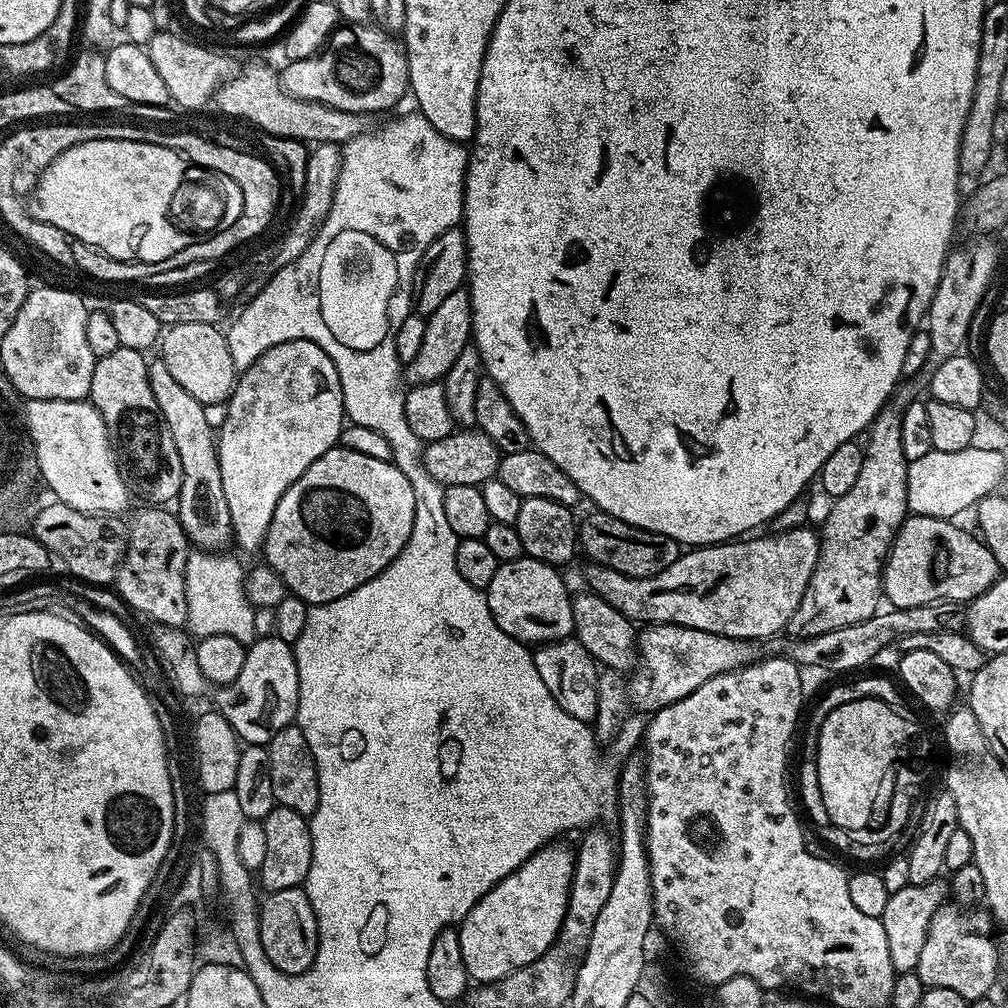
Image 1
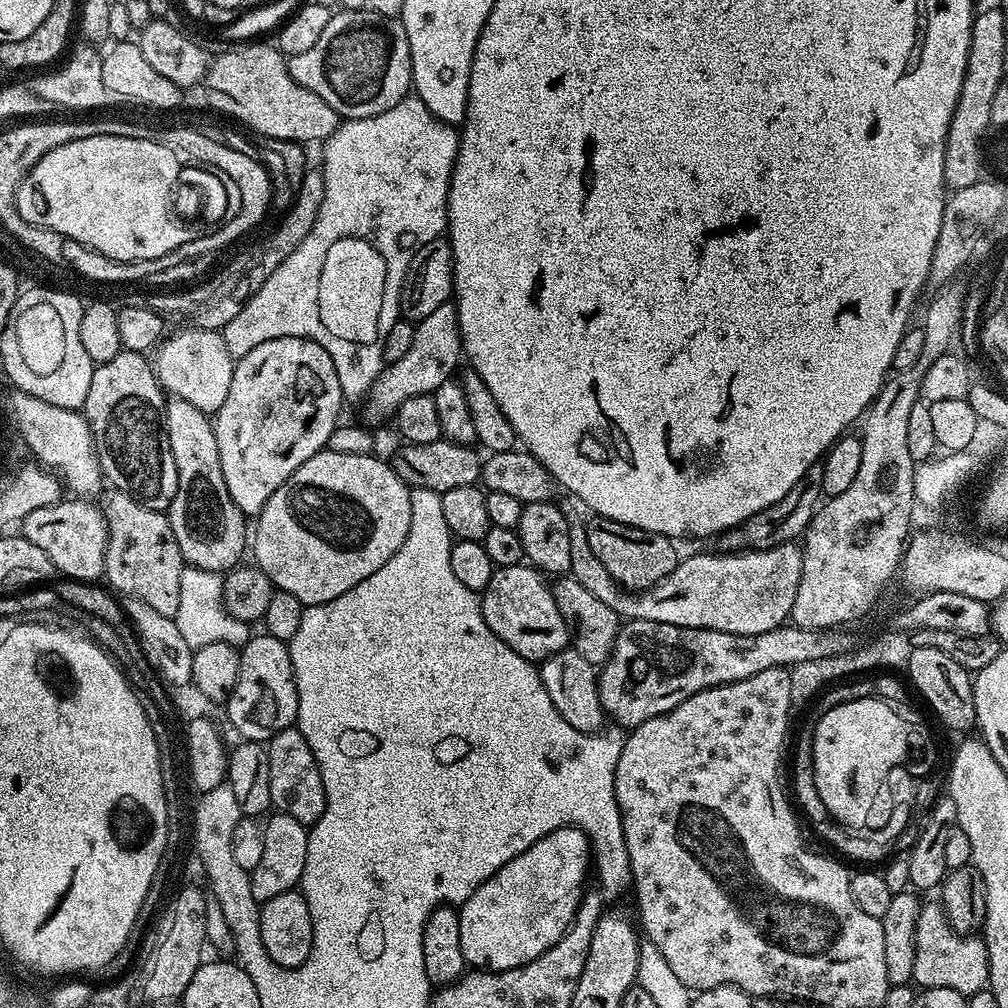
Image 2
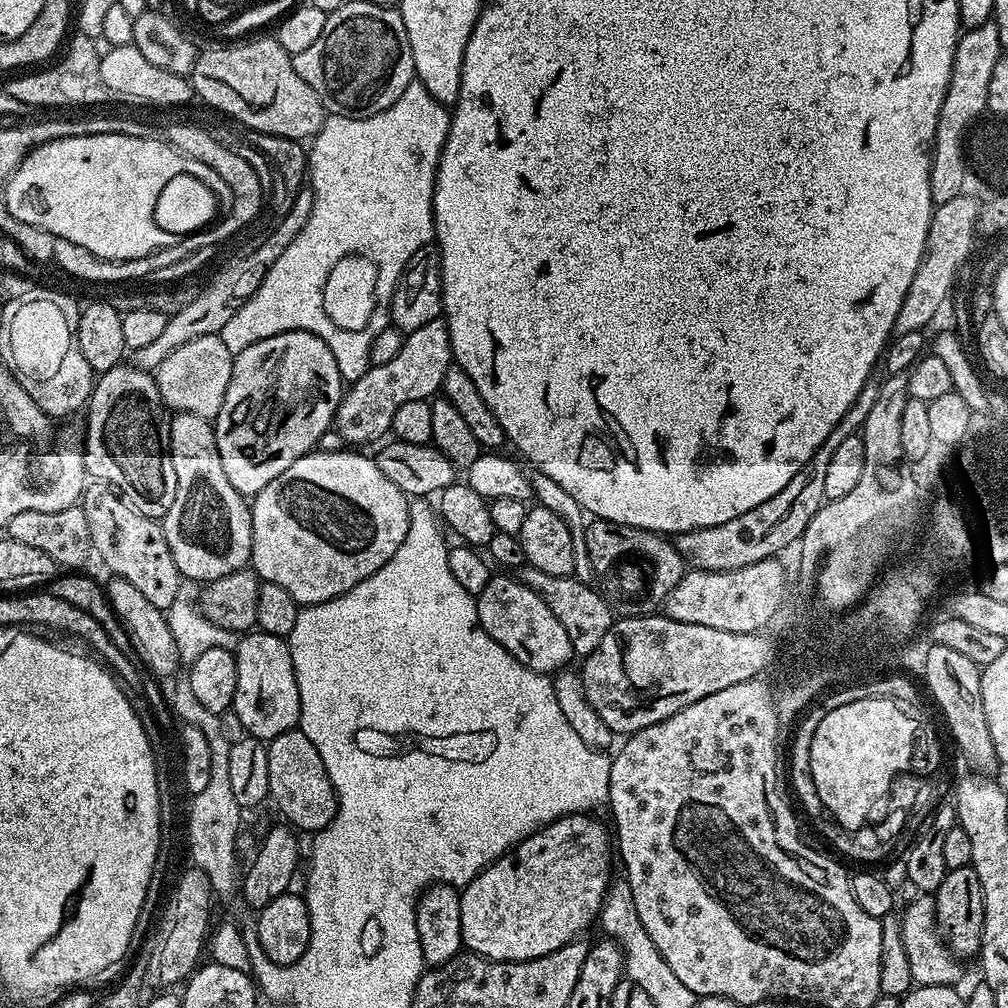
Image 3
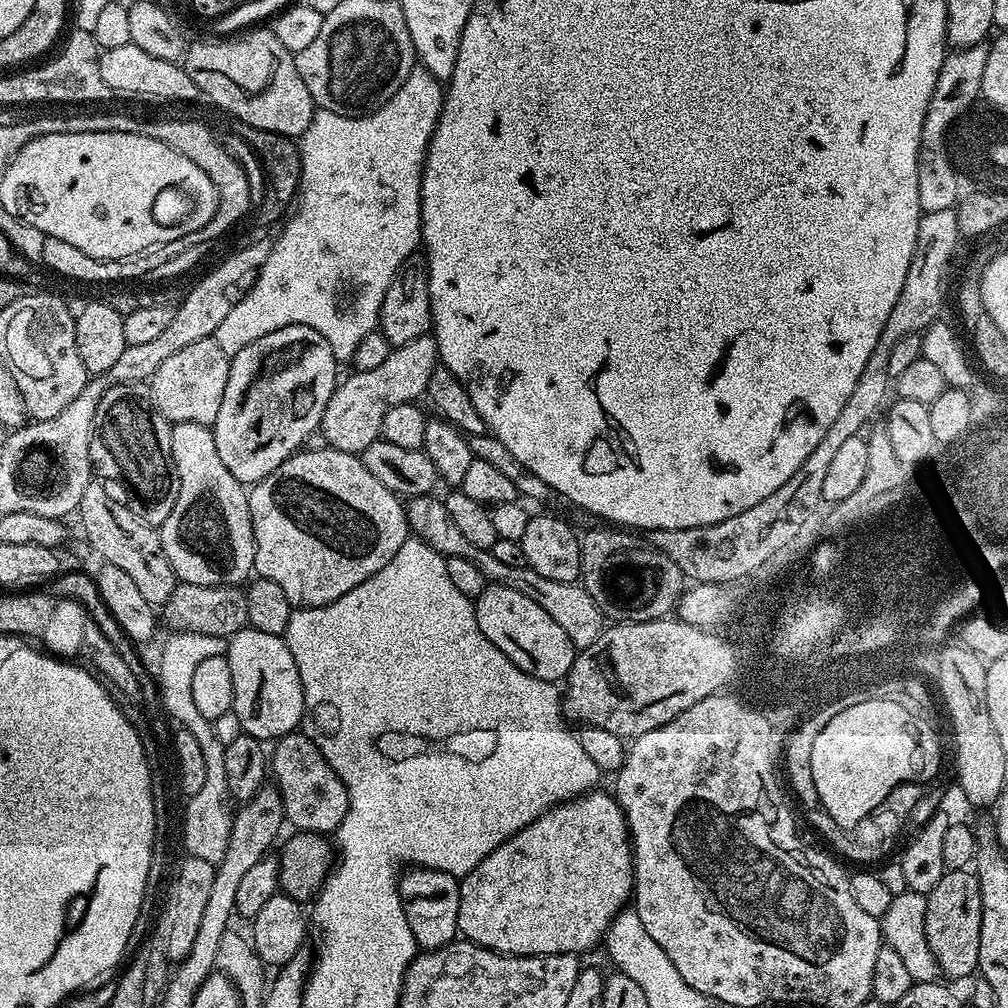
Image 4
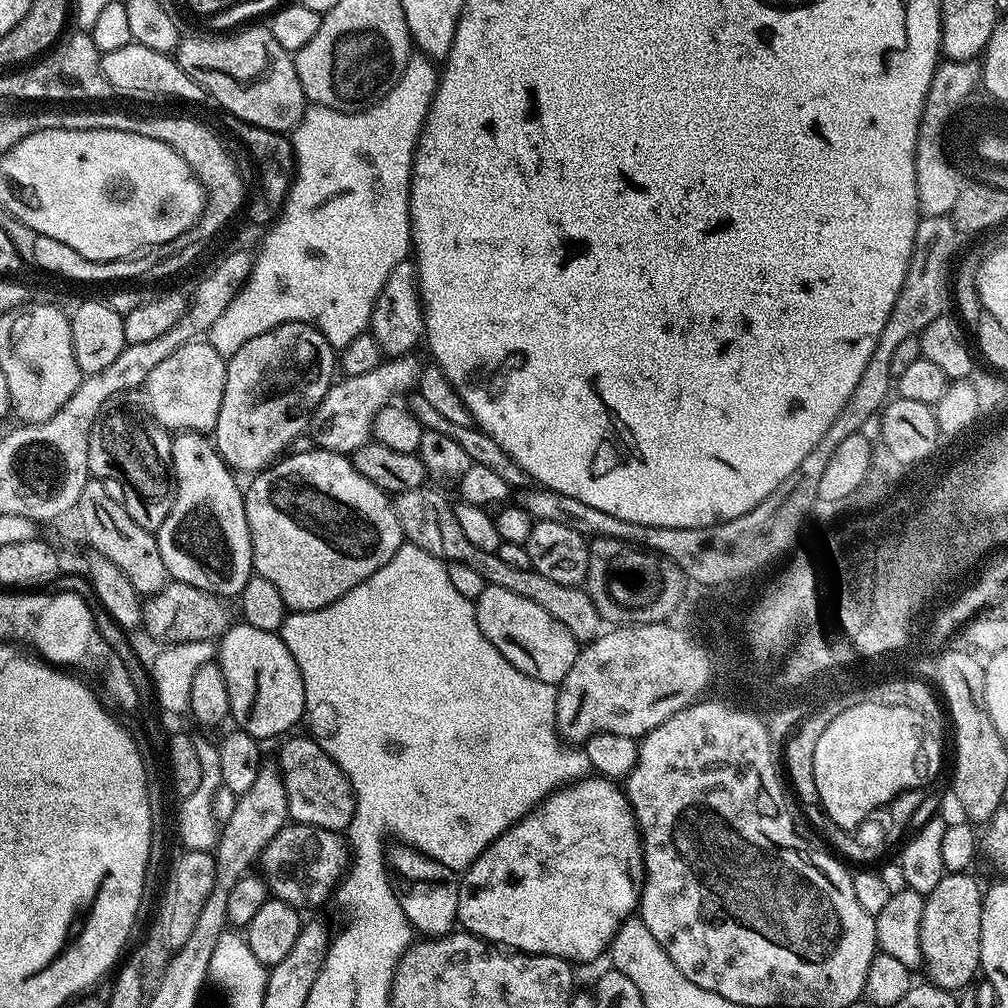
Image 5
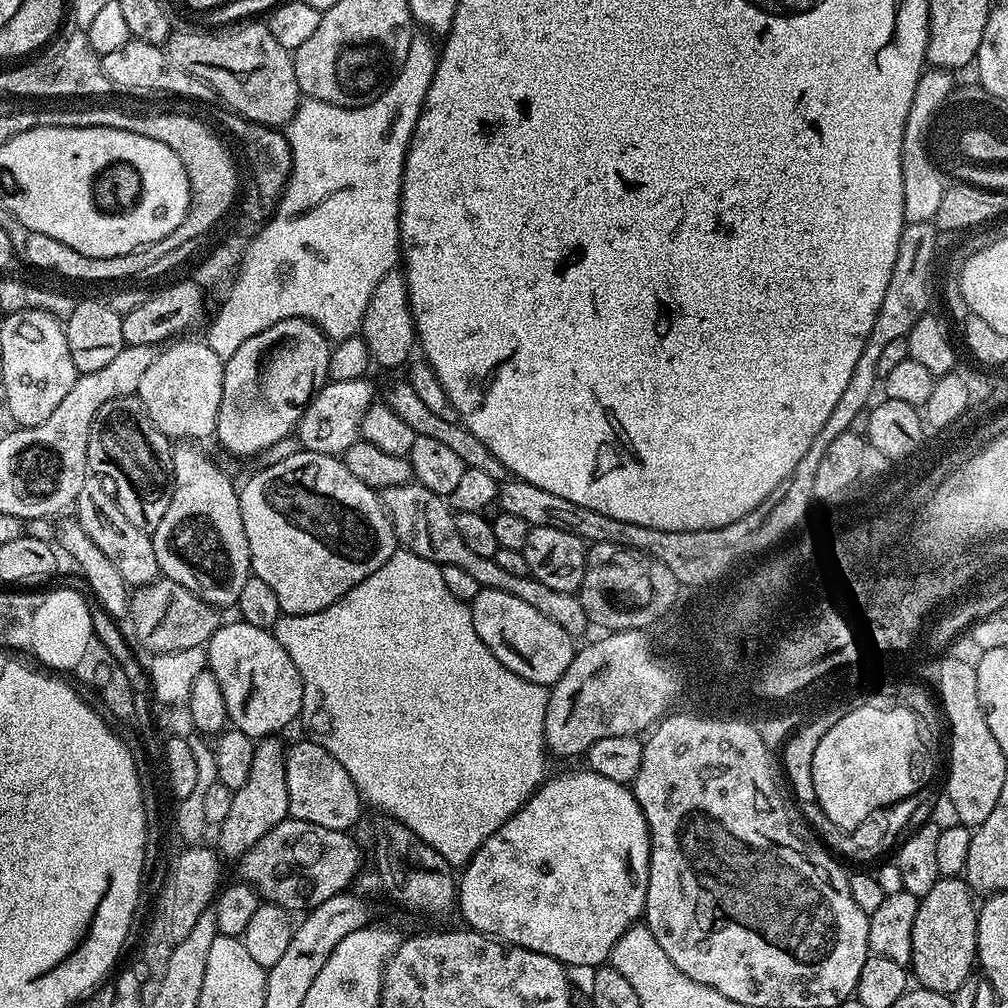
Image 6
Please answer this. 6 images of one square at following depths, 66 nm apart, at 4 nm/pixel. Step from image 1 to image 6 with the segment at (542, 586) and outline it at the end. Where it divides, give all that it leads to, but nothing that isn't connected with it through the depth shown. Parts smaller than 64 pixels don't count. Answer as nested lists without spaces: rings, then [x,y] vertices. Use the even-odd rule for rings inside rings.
[[[481,588],[470,602],[470,612],[471,608],[470,622],[476,637],[482,638],[490,654],[494,654],[502,666],[530,682],[545,686],[556,684],[558,678],[566,674],[566,666],[570,666],[574,655],[574,640],[562,626],[558,626],[558,622],[550,622],[546,614],[538,614],[538,610],[522,602],[522,598],[493,588]]]

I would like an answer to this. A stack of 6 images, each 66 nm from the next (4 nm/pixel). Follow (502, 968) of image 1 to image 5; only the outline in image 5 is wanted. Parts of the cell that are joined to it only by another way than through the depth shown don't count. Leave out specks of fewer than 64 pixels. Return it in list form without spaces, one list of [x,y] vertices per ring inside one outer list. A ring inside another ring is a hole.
[[[607,778],[582,779],[547,796],[540,807],[529,812],[527,816],[523,816],[513,828],[507,828],[470,867],[464,869],[459,877],[460,889],[458,890],[456,919],[459,927],[471,936],[476,936],[479,940],[487,940],[493,946],[511,950],[516,954],[557,956],[569,962],[592,960],[595,956],[603,957],[614,934],[620,929],[620,925],[637,911],[640,903],[640,884],[637,877],[636,880],[632,877],[632,863],[635,860],[637,863],[641,856],[640,833],[636,826],[636,818],[632,814],[632,807],[628,805],[627,796]]]

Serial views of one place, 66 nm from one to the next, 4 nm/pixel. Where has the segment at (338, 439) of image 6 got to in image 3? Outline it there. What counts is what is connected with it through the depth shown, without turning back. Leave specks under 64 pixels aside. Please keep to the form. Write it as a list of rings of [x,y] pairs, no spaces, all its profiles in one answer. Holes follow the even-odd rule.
[[[437,318],[431,320],[430,322],[426,322],[426,326],[422,326],[418,330],[414,330],[413,332],[407,333],[404,338],[404,345],[402,346],[402,350],[398,350],[398,354],[394,354],[394,358],[390,358],[390,362],[384,363],[383,366],[371,366],[368,369],[366,374],[362,374],[362,378],[358,378],[357,380],[351,381],[350,387],[352,388],[343,393],[340,398],[340,404],[336,407],[336,418],[334,421],[335,431],[340,433],[341,441],[350,443],[352,446],[360,446],[356,444],[372,444],[375,440],[383,441],[385,437],[389,435],[392,431],[392,419],[394,418],[395,412],[398,410],[398,406],[403,406],[406,402],[418,402],[419,400],[431,401],[433,397],[437,395],[442,389],[442,378],[446,378],[446,370],[448,368],[453,367],[454,361],[452,358],[452,347],[450,346],[450,334],[448,333],[448,326],[444,323],[443,319]]]

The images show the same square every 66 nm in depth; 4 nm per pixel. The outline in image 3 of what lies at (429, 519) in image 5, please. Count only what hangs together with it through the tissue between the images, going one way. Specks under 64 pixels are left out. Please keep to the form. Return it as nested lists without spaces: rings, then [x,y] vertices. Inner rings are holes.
[[[531,566],[519,569],[518,579],[526,586],[530,586],[530,590],[534,590],[534,594],[538,594],[538,598],[542,598],[546,606],[550,606],[554,618],[558,618],[558,622],[566,626],[566,634],[570,634],[572,651],[577,657],[590,655],[598,646],[598,642],[602,642],[606,630],[610,630],[614,622],[614,613],[609,608],[607,600],[592,584],[584,584],[577,580],[575,575],[542,574],[542,570]]]

